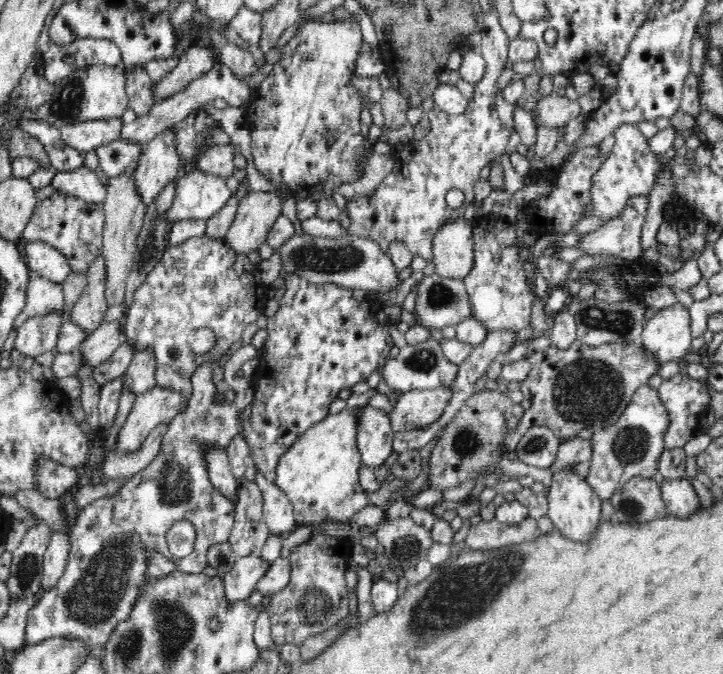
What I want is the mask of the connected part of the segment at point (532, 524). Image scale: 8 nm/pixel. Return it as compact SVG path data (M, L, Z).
M529 515L513 525L497 519L486 520L470 527L463 546L474 550L488 550L531 541L538 535L538 521Z

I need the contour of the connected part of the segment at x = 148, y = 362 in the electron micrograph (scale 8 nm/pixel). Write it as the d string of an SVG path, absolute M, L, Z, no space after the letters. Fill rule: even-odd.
M150 351L136 352L122 375L123 384L136 397L140 394L146 394L146 392L150 392L152 388L157 386L157 367Z

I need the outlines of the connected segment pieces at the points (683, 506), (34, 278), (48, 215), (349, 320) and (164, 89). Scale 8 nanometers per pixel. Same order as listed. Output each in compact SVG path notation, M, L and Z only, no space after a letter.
M686 476L664 478L660 484L660 493L668 514L672 513L672 515L683 517L700 508L699 498Z
M28 270L30 282L28 282L26 308L16 317L12 330L18 330L26 320L34 316L46 316L46 314L64 314L64 285L52 283L34 271Z
M48 185L37 195L36 206L26 223L23 238L30 242L46 242L56 247L68 259L72 271L87 274L96 258L102 254L104 227L103 203L89 203L56 192Z
M295 274L285 276L285 287L280 307L267 320L267 338L262 347L262 364L256 370L251 384L254 388L251 412L243 425L244 440L249 444L251 457L258 471L268 482L274 482L276 466L280 456L295 444L299 436L313 424L319 423L329 415L330 403L344 389L366 380L372 372L384 366L390 356L394 340L388 331L388 322L384 321L384 312L374 301L358 301L352 290L335 284L312 284Z
M188 48L180 62L164 77L153 84L152 99L154 105L161 104L181 92L192 80L208 72L215 63L212 52L207 48Z

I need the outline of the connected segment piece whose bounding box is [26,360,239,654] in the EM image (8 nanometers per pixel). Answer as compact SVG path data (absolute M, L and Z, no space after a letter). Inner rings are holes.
M218 360L202 364L190 376L194 392L188 399L188 406L180 409L169 422L168 433L164 436L160 453L156 459L140 473L130 477L112 497L99 499L88 507L83 508L78 516L76 528L72 530L72 550L68 558L68 567L64 575L45 593L40 604L33 606L28 616L26 626L26 645L32 645L55 636L79 636L86 639L88 647L99 654L101 644L107 641L114 625L128 618L132 605L139 593L139 586L146 574L145 550L154 549L164 553L176 569L186 573L203 572L207 563L206 551L214 542L229 540L235 523L235 506L232 501L217 492L209 476L209 451L218 449L224 451L239 434L236 422L237 410L229 401L215 404L213 394L216 392L212 382L212 370L218 366ZM180 521L189 521L196 531L194 550L184 558L170 552L167 543L168 530Z

